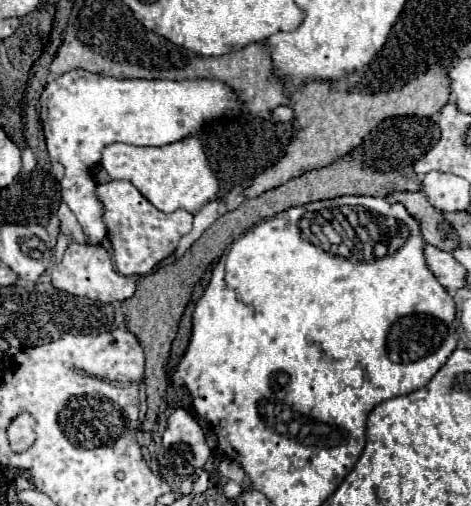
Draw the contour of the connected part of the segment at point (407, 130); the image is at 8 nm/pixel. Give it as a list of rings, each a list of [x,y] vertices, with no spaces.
[[[404,116],[392,117],[382,121],[380,127],[374,127],[364,137],[364,147],[360,145],[346,157],[340,157],[328,167],[312,169],[300,177],[290,179],[288,183],[274,187],[260,197],[246,199],[238,209],[224,213],[218,217],[204,233],[202,237],[184,253],[182,259],[178,259],[172,265],[164,265],[156,269],[150,275],[138,277],[138,289],[136,293],[122,303],[124,315],[126,315],[126,327],[130,333],[136,335],[140,341],[144,355],[146,355],[146,397],[148,397],[148,413],[144,431],[152,431],[158,415],[158,407],[162,397],[166,395],[168,387],[168,375],[166,365],[170,357],[170,345],[176,337],[180,317],[190,301],[194,285],[200,281],[204,271],[210,263],[214,263],[226,247],[234,241],[234,237],[242,235],[246,229],[250,229],[258,219],[272,217],[284,209],[306,205],[312,201],[342,197],[342,195],[374,195],[374,197],[388,197],[396,191],[420,191],[422,181],[412,173],[412,163],[420,159],[428,149],[440,138],[440,129],[426,117]]]

